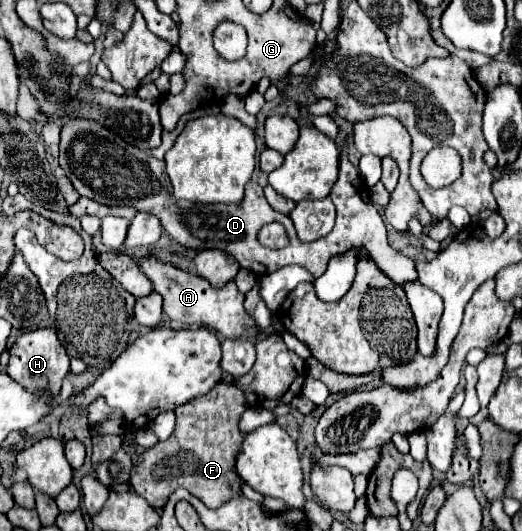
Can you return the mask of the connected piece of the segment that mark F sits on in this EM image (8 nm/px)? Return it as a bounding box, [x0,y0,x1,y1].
[131,381,245,511]

